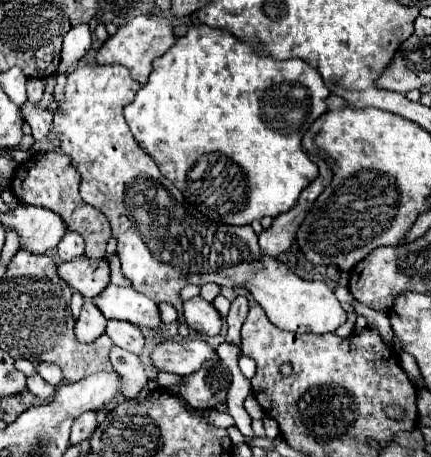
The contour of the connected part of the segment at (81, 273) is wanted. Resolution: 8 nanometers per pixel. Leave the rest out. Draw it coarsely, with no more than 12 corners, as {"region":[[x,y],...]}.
{"region":[[71,259],[57,267],[75,291],[97,297],[109,285],[105,259]]}

